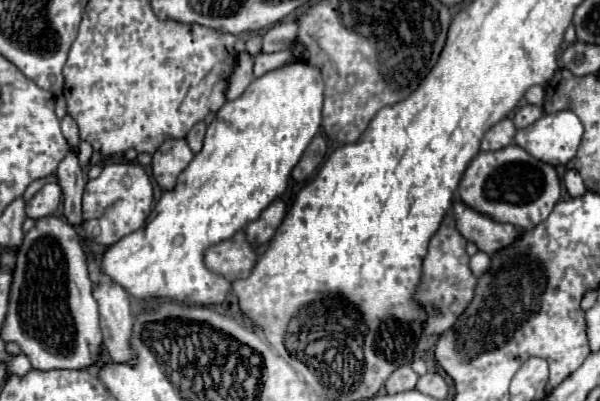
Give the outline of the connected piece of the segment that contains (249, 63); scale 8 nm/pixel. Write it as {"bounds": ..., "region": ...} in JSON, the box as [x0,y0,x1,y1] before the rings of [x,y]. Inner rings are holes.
{"bounds":[225,51,253,101],"region":[[[241,51],[239,57],[237,57],[235,71],[233,71],[231,79],[229,79],[227,93],[225,93],[227,101],[237,99],[249,87],[251,81],[253,81],[253,57],[247,51]]]}

